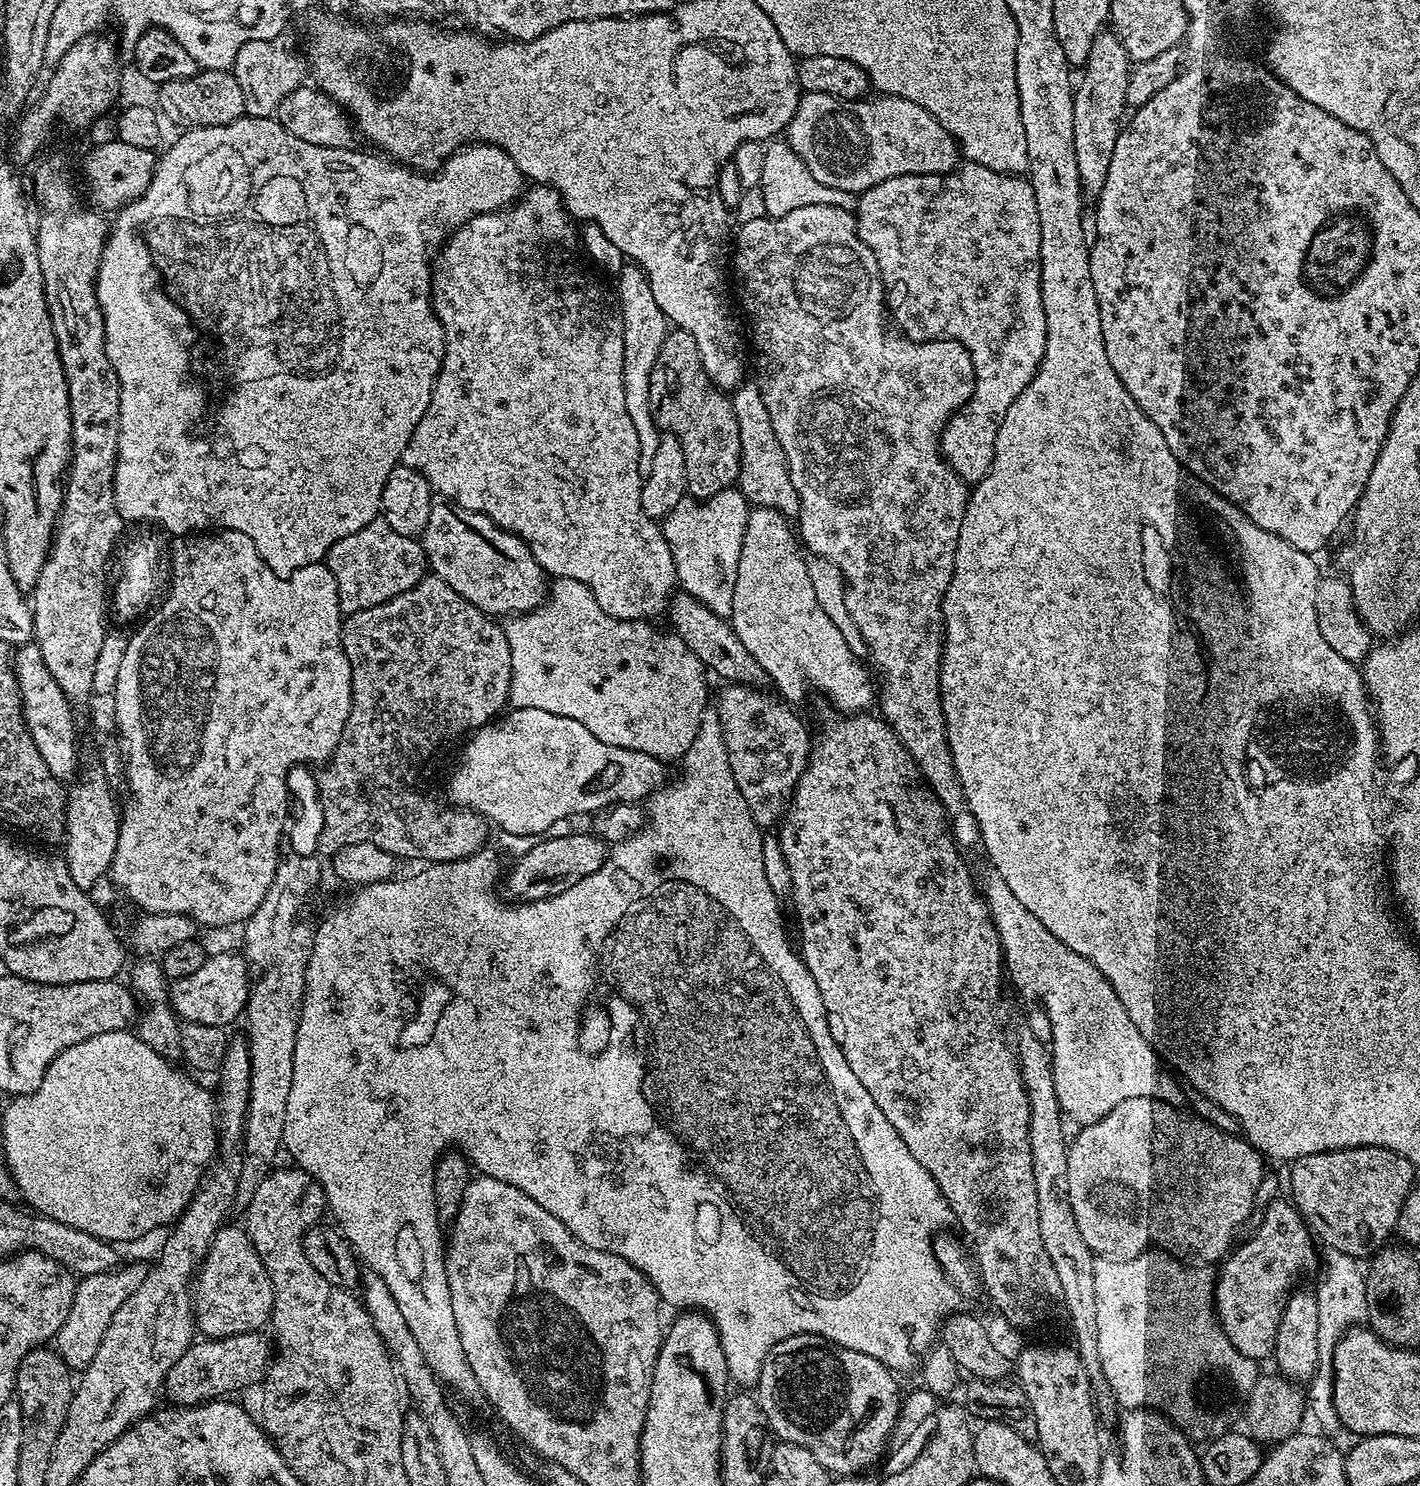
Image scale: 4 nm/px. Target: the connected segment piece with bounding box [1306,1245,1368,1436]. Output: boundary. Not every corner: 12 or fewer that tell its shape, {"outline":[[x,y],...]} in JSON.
{"outline":[[1325,1245],[1315,1372],[1306,1406],[1325,1435],[1341,1422],[1333,1400],[1338,1342],[1368,1316],[1359,1261]]}

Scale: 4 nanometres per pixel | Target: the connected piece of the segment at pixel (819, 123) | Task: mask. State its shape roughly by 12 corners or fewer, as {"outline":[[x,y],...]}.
{"outline":[[804,92],[786,143],[826,186],[942,174],[956,139],[906,98]]}

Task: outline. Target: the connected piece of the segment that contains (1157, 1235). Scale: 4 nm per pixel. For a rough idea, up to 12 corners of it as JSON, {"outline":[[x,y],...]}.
{"outline":[[1162,1101],[1077,1131],[1089,1248],[1219,1261],[1265,1157]]}

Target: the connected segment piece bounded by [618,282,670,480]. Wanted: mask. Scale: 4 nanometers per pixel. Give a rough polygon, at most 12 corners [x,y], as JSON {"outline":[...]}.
{"outline":[[647,282],[624,284],[622,384],[637,431],[651,471],[650,373],[670,321]]}

